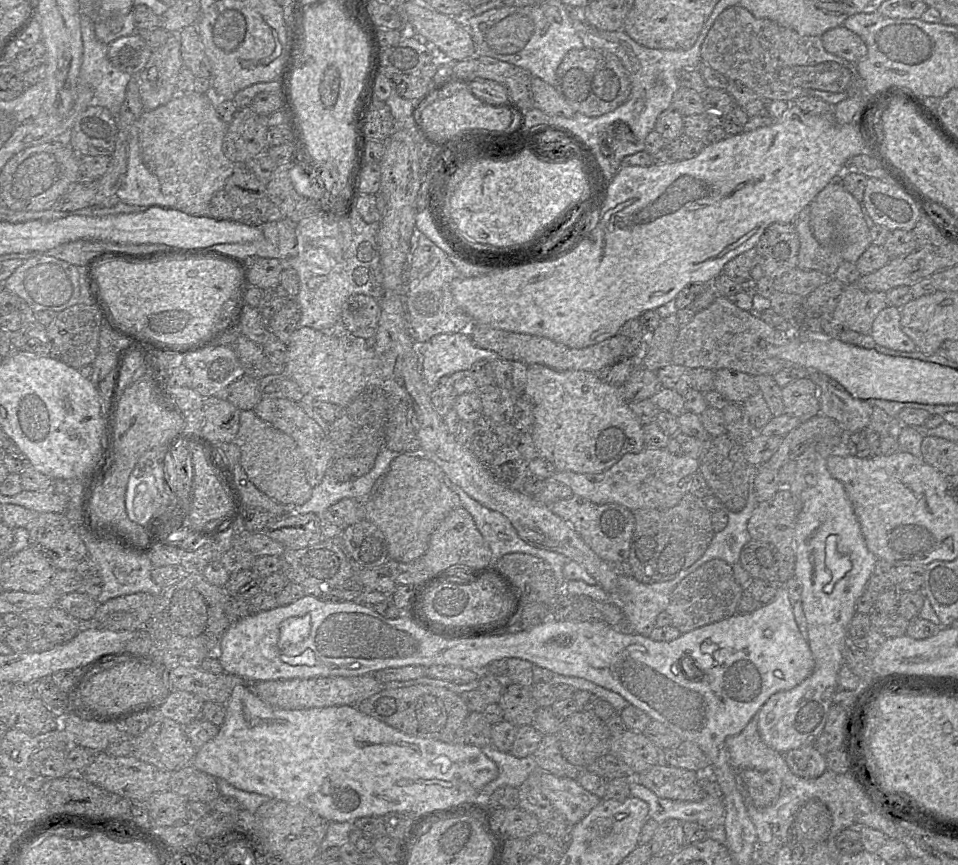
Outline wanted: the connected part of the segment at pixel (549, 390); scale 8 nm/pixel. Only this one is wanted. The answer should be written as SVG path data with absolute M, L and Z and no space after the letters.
M530 365L527 370L526 386L521 394L530 405L534 424L531 429L531 437L537 451L538 457L553 464L556 471L573 472L577 474L598 474L611 468L622 456L627 453L639 453L645 448L643 425L639 422L635 414L629 407L629 402L625 401L621 394L621 386L610 385L605 382L599 373L587 371L556 371L543 365Z

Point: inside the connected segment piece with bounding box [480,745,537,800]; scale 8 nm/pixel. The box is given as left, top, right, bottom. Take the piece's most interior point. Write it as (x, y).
(513, 771)

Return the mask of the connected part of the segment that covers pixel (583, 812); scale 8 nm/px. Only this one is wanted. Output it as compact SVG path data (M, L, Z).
M541 772L540 789L556 813L564 815L573 824L585 817L601 798L584 789L576 779Z

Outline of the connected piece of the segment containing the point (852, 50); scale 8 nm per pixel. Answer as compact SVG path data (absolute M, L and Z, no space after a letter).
M844 26L828 30L821 39L827 52L854 64L861 61L868 52L861 37Z

